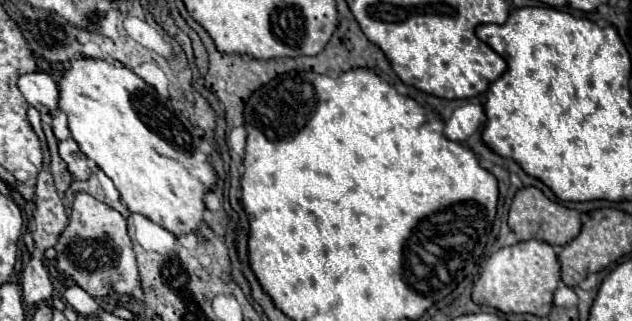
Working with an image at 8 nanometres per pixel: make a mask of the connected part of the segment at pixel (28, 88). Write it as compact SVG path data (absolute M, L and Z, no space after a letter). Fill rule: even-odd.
M27 73L19 77L19 89L27 103L41 113L53 113L59 109L57 83L47 73Z

